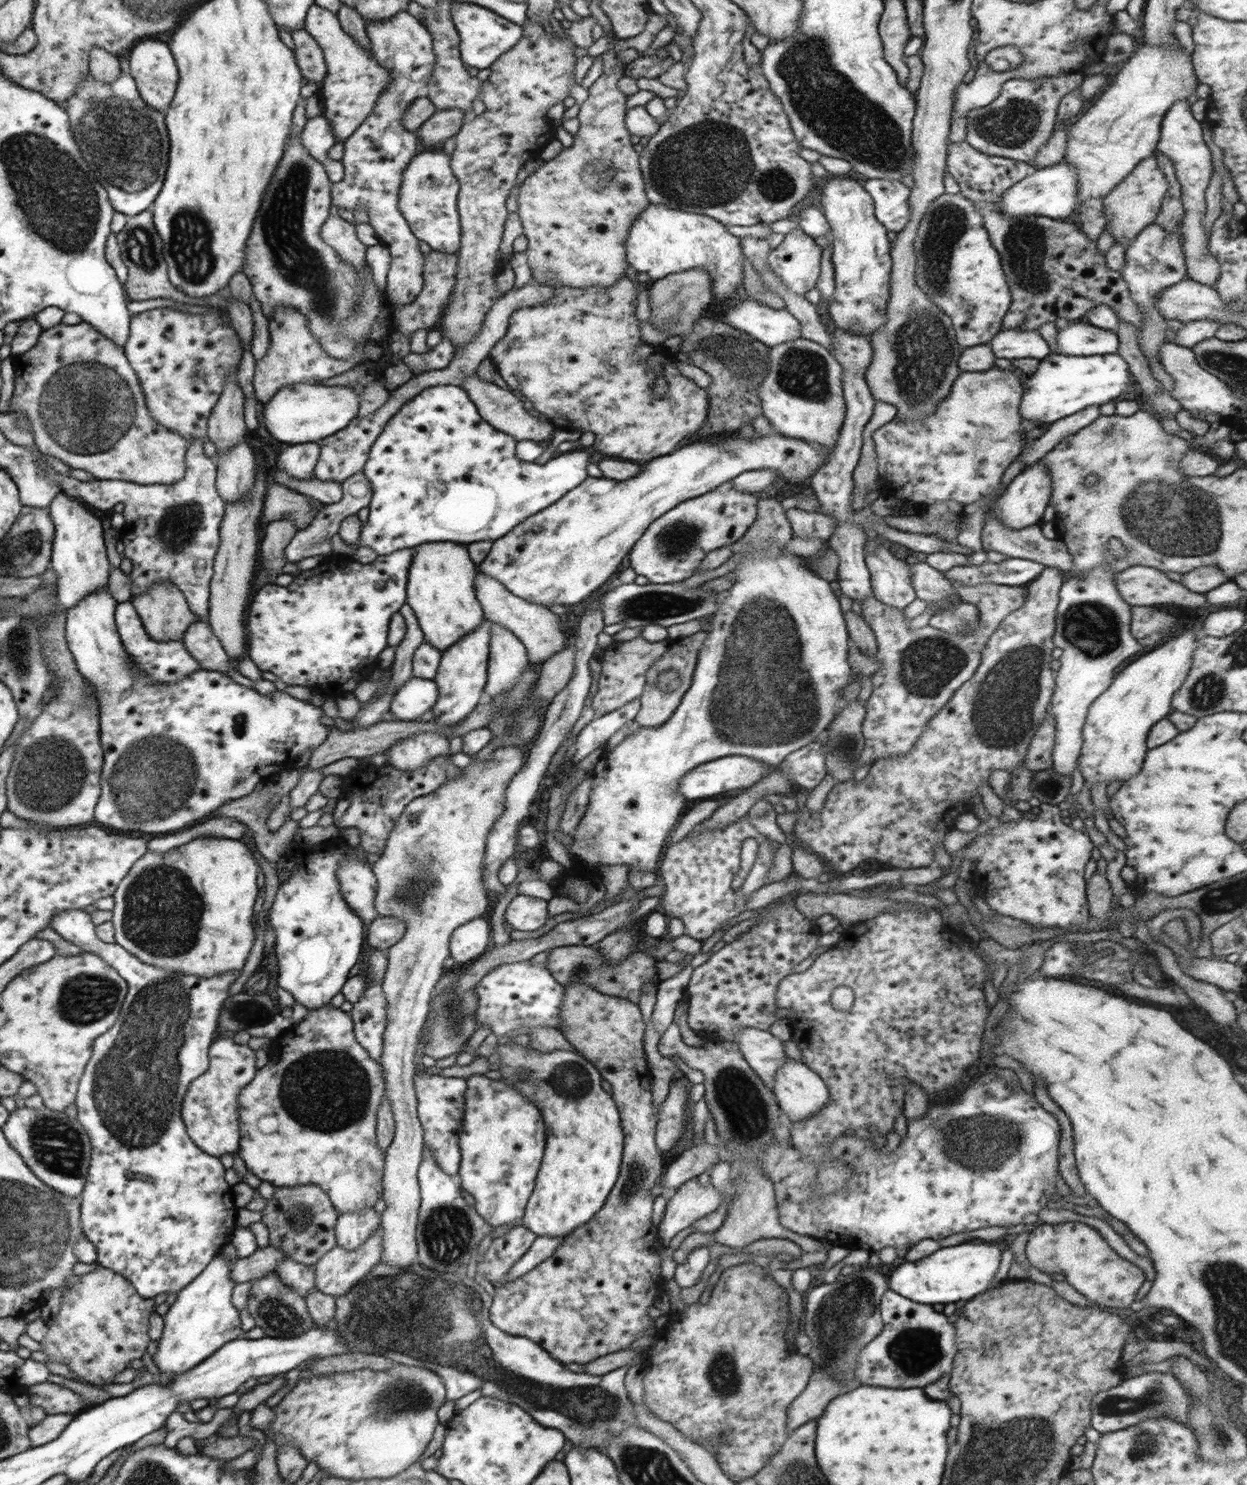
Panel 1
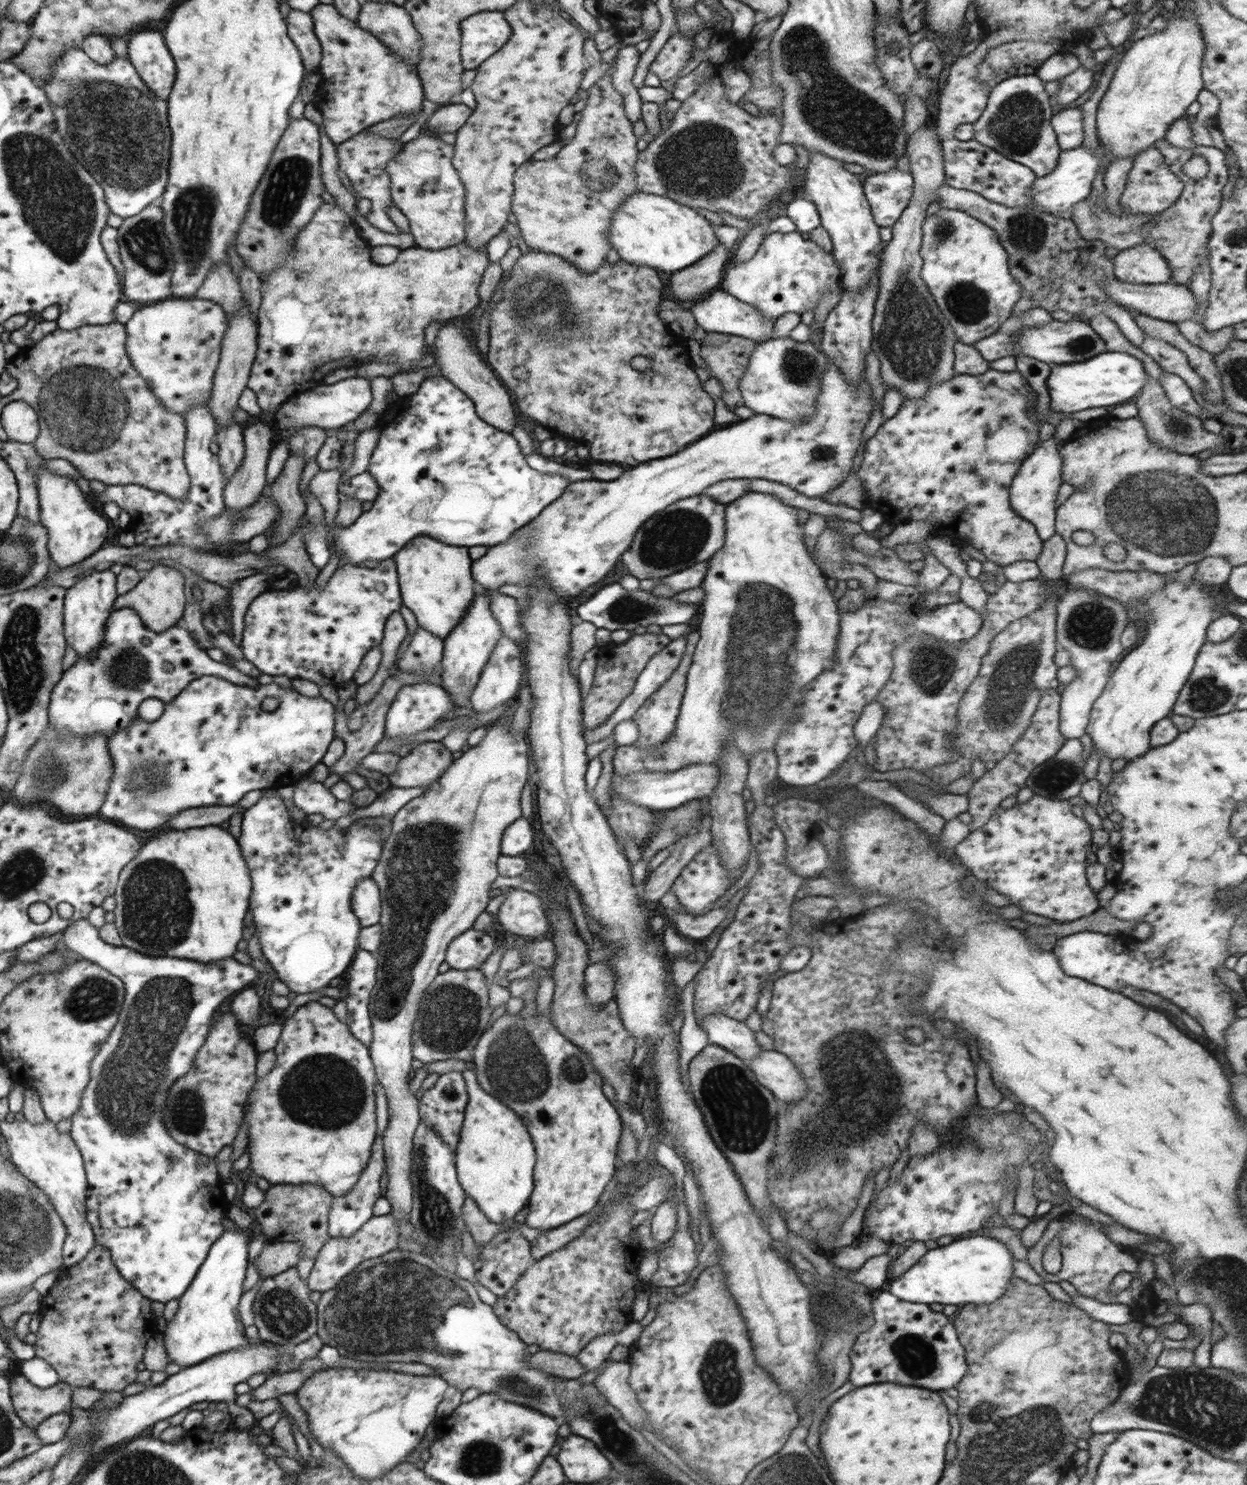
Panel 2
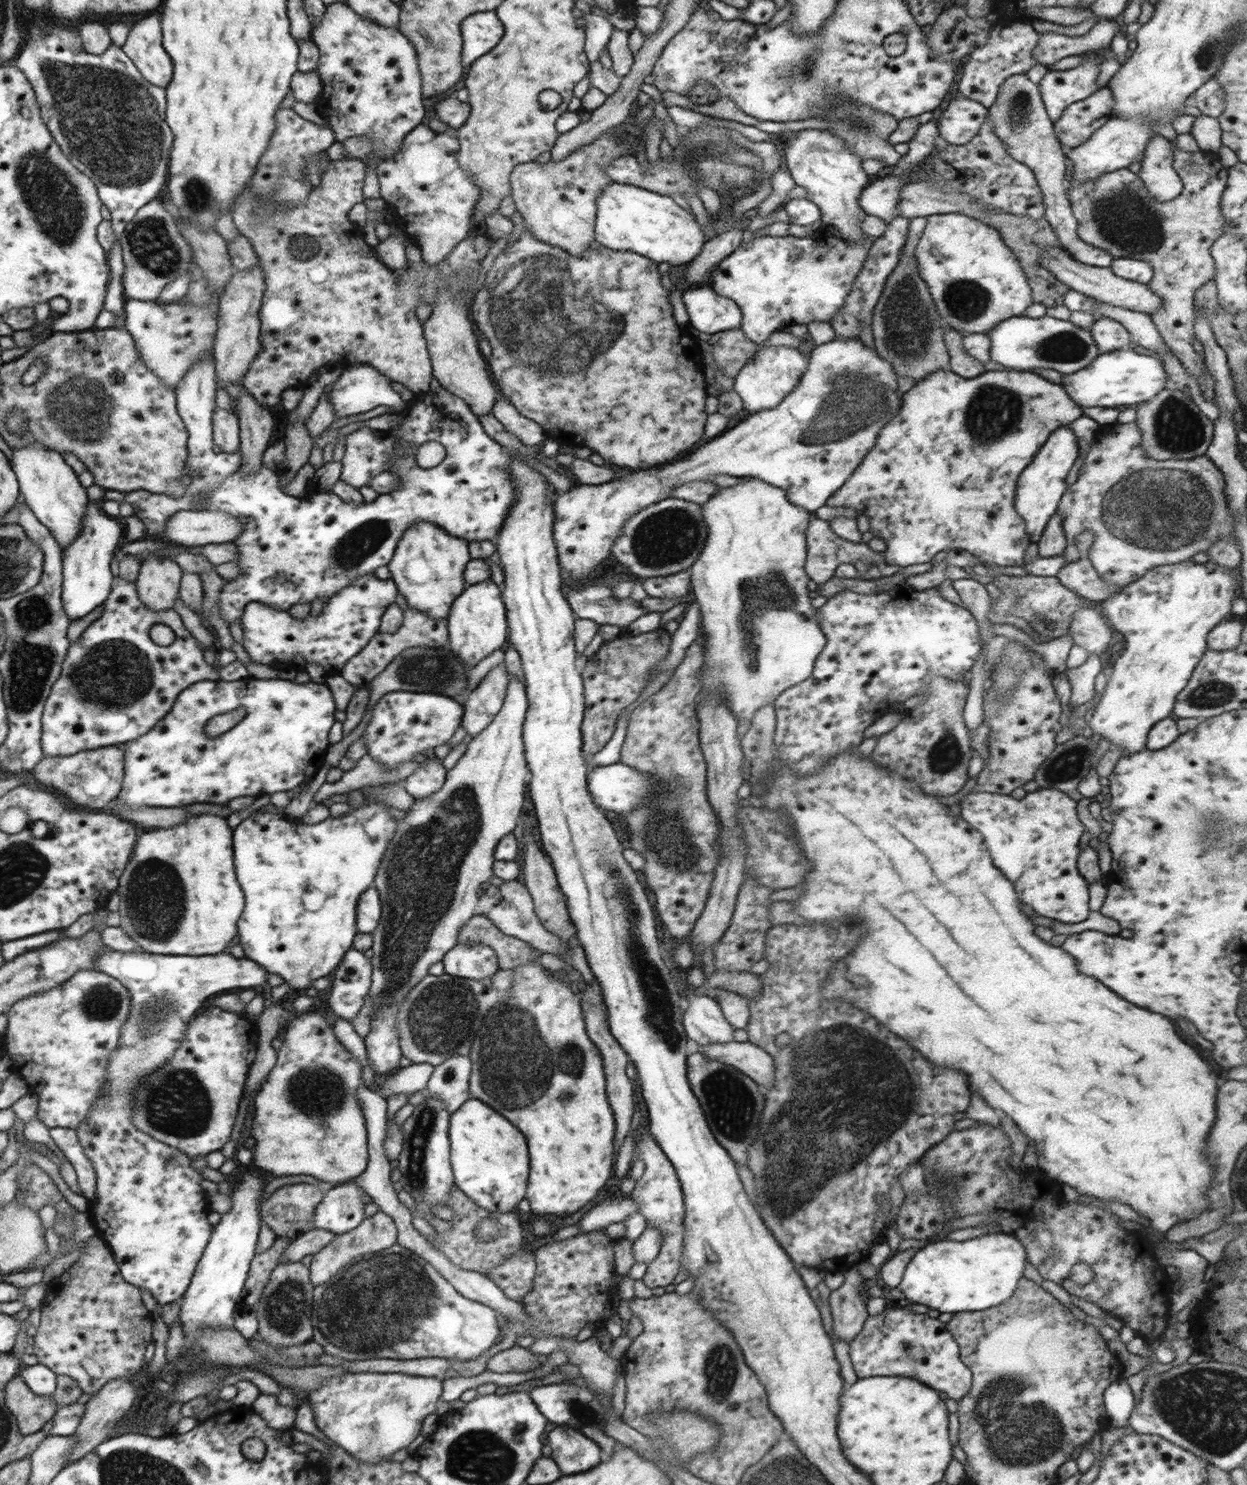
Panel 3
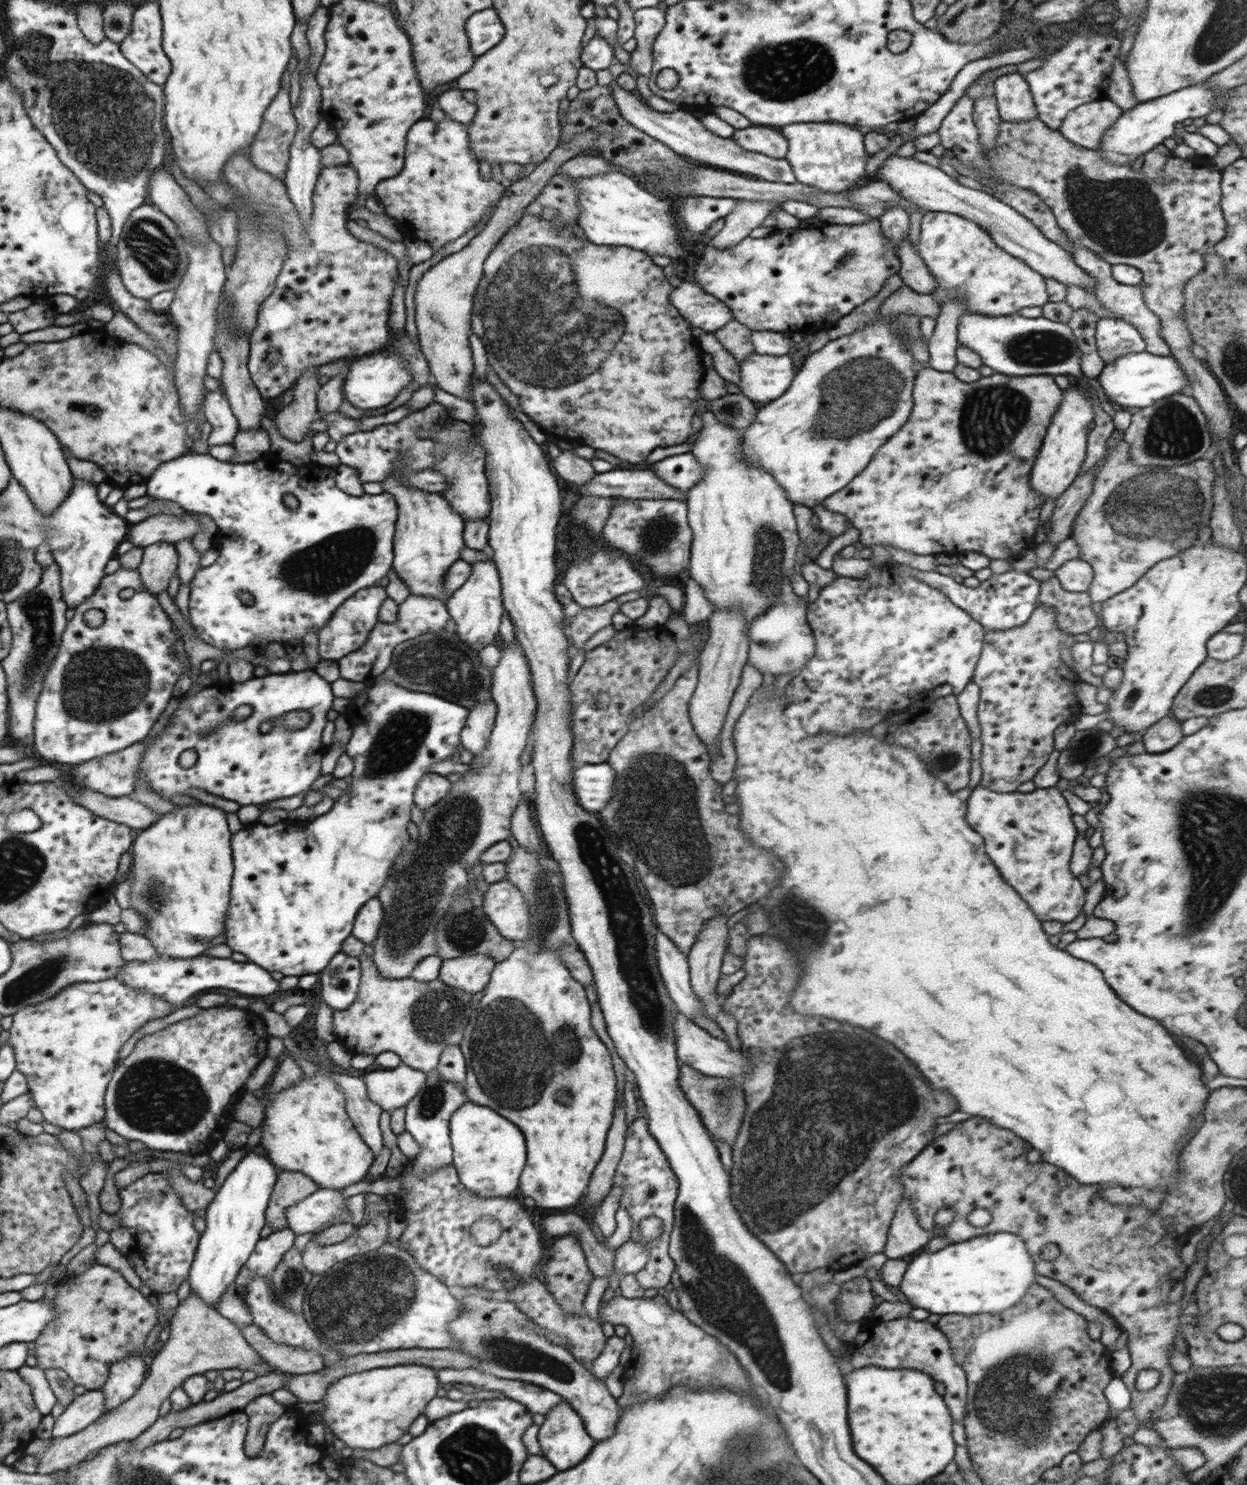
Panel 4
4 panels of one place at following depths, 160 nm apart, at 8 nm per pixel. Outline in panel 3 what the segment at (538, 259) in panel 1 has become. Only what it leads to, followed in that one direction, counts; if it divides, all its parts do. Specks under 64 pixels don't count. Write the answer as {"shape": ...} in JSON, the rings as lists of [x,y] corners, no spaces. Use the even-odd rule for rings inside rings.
{"shape":[[[618,126],[601,134],[594,142],[569,153],[566,159],[554,163],[539,164],[535,161],[516,166],[510,174],[511,196],[516,210],[538,240],[564,249],[579,257],[590,249],[596,233],[596,200],[604,188],[614,184],[604,168],[618,158],[632,154],[636,147],[630,143],[627,133]]]}

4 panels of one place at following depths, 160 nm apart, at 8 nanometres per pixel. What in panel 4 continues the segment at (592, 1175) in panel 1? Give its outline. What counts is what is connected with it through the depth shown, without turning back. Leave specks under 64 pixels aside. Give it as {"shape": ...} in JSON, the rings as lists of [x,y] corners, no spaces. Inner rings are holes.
{"shape":[[[518,846],[512,849],[512,852],[510,853],[510,856],[505,860],[506,865],[506,872],[507,872],[507,880],[511,881],[512,884],[515,885],[516,888],[520,889],[520,892],[524,895],[524,898],[526,899],[526,903],[528,903],[528,909],[530,909],[530,923],[531,928],[529,930],[529,934],[526,939],[523,940],[524,946],[520,947],[519,949],[514,949],[510,955],[508,955],[508,958],[505,961],[496,963],[496,966],[494,967],[494,970],[491,972],[490,982],[485,986],[484,988],[484,996],[480,998],[480,1000],[477,1002],[477,1005],[470,1010],[469,1017],[468,1017],[468,1024],[466,1025],[466,1028],[464,1029],[464,1036],[463,1039],[460,1041],[459,1047],[461,1048],[461,1051],[463,1052],[464,1058],[466,1059],[466,1078],[464,1082],[464,1094],[467,1096],[468,1100],[472,1101],[473,1103],[480,1104],[480,1106],[488,1106],[488,1108],[492,1108],[494,1112],[500,1112],[500,1116],[504,1116],[504,1118],[508,1118],[508,1120],[512,1120],[516,1126],[518,1126],[518,1129],[523,1132],[525,1137],[526,1146],[528,1146],[528,1164],[526,1164],[526,1168],[524,1168],[521,1178],[519,1180],[519,1188],[522,1190],[522,1194],[525,1196],[530,1196],[530,1198],[533,1198],[536,1202],[536,1205],[541,1206],[542,1208],[554,1208],[554,1209],[561,1209],[561,1208],[568,1208],[569,1206],[573,1207],[578,1206],[580,1198],[582,1198],[582,1195],[585,1195],[586,1189],[588,1189],[588,1184],[590,1184],[590,1180],[592,1178],[592,1172],[594,1171],[594,1168],[596,1168],[596,1165],[598,1164],[598,1161],[601,1159],[601,1156],[604,1154],[605,1150],[605,1142],[608,1135],[608,1131],[610,1131],[612,1120],[613,1120],[613,1114],[615,1110],[616,1105],[616,1075],[614,1075],[614,1069],[612,1068],[612,1057],[610,1057],[610,1052],[608,1049],[606,1049],[606,1045],[604,1045],[604,1042],[596,1035],[596,1032],[594,1031],[594,1028],[592,1027],[592,1024],[590,1023],[590,1020],[592,1018],[590,1017],[590,1003],[588,1003],[588,998],[586,997],[586,991],[585,987],[580,984],[570,973],[568,968],[566,968],[566,965],[563,963],[563,960],[560,958],[559,950],[568,944],[568,936],[570,936],[571,933],[571,922],[569,919],[569,912],[568,912],[568,902],[566,895],[564,896],[564,892],[562,892],[562,888],[556,888],[556,886],[552,886],[550,884],[550,880],[546,880],[546,876],[548,876],[548,872],[545,872],[542,868],[542,865],[540,865],[540,857],[550,857],[550,854],[548,850],[546,850],[546,846],[540,846],[540,850],[536,851],[535,853],[527,851],[523,846]],[[546,1040],[548,1042],[546,1042]],[[512,1068],[518,1068],[518,1076],[516,1076],[516,1072],[512,1072]],[[546,1073],[552,1073],[550,1076],[546,1076]],[[548,1078],[550,1078],[550,1084],[548,1084]],[[548,1084],[548,1086],[546,1086]],[[544,1086],[546,1086],[546,1090],[544,1090]],[[544,1090],[544,1094],[542,1094],[542,1098],[540,1098],[540,1092]],[[540,1098],[540,1100],[538,1100]],[[538,1100],[538,1102],[536,1102]],[[536,1102],[536,1104],[534,1104]],[[534,1104],[534,1106],[532,1106]],[[532,1106],[532,1108],[530,1108]],[[510,1108],[516,1108],[516,1110],[510,1110]],[[520,1108],[524,1108],[522,1112],[520,1112]]]}

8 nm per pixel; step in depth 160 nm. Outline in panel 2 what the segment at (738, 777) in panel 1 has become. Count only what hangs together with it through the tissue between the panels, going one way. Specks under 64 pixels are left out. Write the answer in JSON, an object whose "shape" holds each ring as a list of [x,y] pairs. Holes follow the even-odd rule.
{"shape":[[[714,763],[696,764],[688,767],[683,767],[676,772],[638,772],[634,776],[626,776],[624,778],[613,778],[613,786],[615,792],[624,800],[645,806],[652,810],[668,810],[683,805],[684,803],[701,798],[707,799],[709,794],[712,794],[714,788],[720,779],[720,769]]]}

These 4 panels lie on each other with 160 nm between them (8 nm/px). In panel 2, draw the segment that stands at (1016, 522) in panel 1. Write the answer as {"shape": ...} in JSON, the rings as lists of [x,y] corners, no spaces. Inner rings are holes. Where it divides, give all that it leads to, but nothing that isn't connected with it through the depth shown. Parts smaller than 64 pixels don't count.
{"shape":[[[1054,437],[1042,440],[1042,444],[1037,446],[1026,460],[1023,460],[1009,488],[1011,507],[1014,512],[1036,527],[1042,541],[1048,540],[1056,533],[1056,496],[1059,486],[1063,483],[1063,460],[1059,448],[1065,443],[1066,441]]]}

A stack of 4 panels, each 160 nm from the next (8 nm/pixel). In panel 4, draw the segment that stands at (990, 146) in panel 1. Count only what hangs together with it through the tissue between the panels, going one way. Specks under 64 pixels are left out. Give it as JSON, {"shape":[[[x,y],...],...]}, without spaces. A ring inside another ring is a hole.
{"shape":[[[1008,73],[993,82],[1002,121],[1019,123],[1037,118],[1034,97],[1027,80],[1020,73]],[[1069,240],[1069,243],[1073,248],[1074,262],[1082,270],[1088,272],[1090,276],[1093,276],[1094,281],[1096,281],[1096,291],[1094,293],[1096,294],[1096,299],[1098,299],[1109,312],[1113,312],[1115,318],[1125,320],[1138,329],[1138,332],[1144,339],[1146,352],[1150,352],[1156,356],[1170,356],[1171,348],[1168,346],[1168,343],[1165,342],[1163,336],[1160,336],[1160,319],[1144,302],[1143,294],[1145,289],[1138,285],[1130,286],[1119,284],[1114,280],[1111,273],[1113,265],[1102,260],[1099,256],[1096,256],[1091,250],[1088,250],[1088,248],[1084,248],[1081,244],[1076,244],[1075,242],[1071,242],[1071,240]]]}

